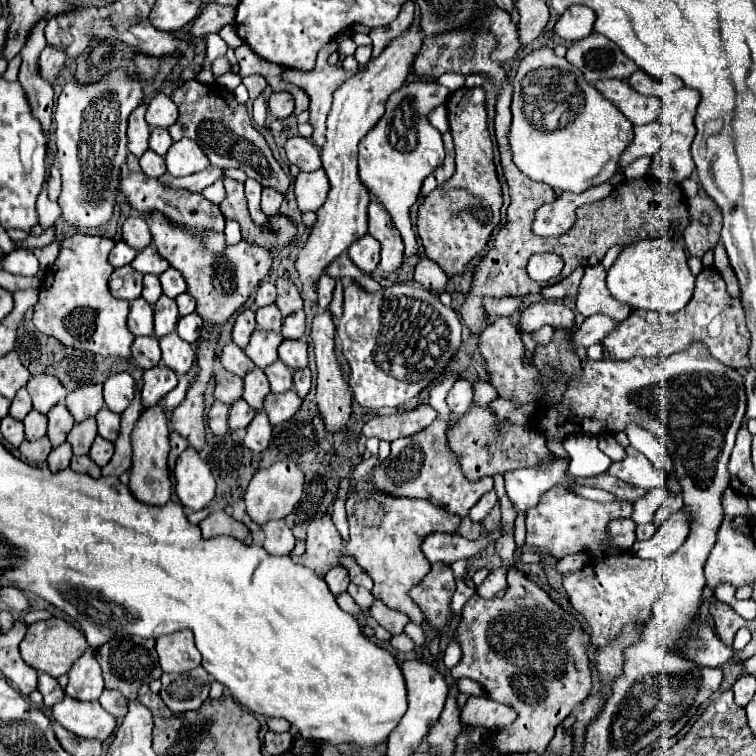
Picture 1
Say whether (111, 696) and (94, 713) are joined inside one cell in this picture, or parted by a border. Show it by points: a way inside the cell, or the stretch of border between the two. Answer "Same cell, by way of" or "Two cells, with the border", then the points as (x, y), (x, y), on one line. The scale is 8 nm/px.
Two cells, with the border (98, 700), (101, 707), (107, 713), (116, 717), (119, 723)

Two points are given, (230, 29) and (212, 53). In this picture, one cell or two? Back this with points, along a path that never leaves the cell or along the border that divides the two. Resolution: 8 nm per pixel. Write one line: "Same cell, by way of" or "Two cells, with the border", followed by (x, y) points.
Two cells, with the border (219, 33), (221, 39), (225, 41), (228, 47)

